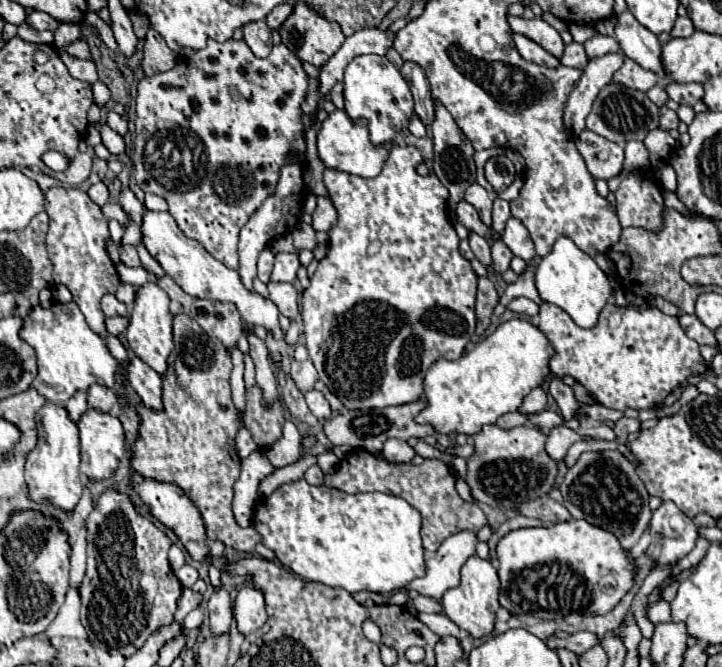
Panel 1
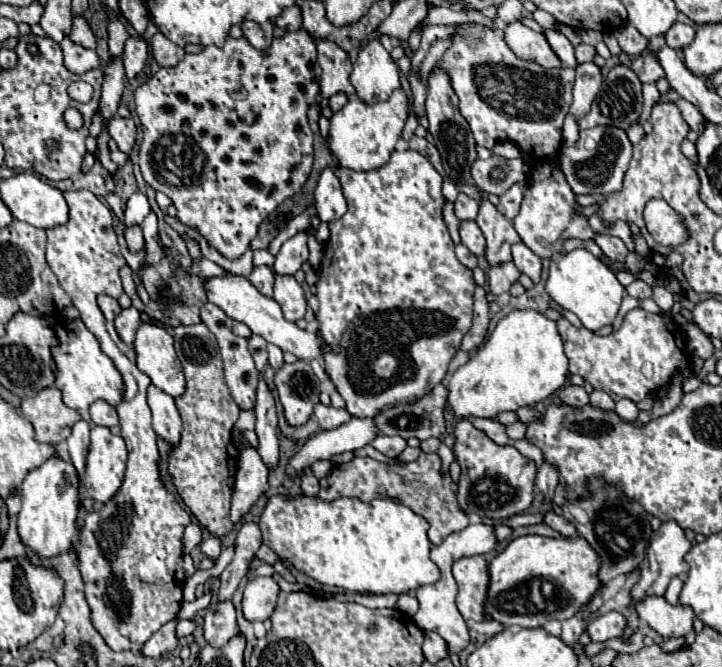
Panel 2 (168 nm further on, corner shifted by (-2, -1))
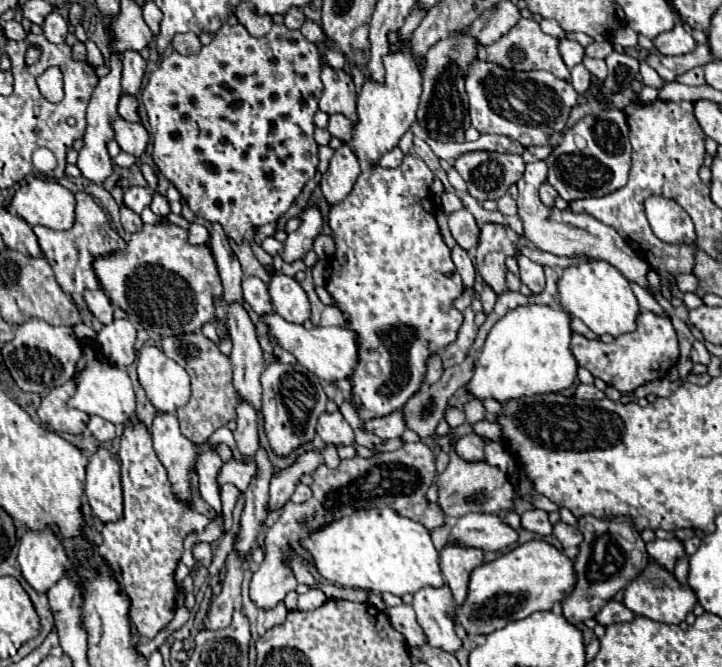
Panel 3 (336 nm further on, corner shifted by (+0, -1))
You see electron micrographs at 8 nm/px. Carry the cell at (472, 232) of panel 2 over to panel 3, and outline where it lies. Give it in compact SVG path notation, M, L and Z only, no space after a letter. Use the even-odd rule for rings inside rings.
M467 209L449 213L449 231L455 237L455 241L473 255L473 249L477 245L479 227L477 227L473 215Z

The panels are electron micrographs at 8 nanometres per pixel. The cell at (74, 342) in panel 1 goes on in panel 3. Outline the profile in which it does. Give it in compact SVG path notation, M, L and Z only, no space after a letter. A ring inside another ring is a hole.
M83 343L83 359L79 361L75 379L77 379L77 391L69 399L71 407L85 411L87 415L99 415L111 421L113 425L125 425L135 415L137 399L129 375L125 373L125 369L119 369L111 365L107 359L103 359L103 353L95 345Z

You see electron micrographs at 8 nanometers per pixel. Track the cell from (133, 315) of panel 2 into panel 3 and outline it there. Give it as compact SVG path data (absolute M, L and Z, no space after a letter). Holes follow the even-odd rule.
M121 319L117 323L105 325L97 335L97 345L101 353L119 369L129 367L135 361L135 341L137 331L133 323L127 319Z

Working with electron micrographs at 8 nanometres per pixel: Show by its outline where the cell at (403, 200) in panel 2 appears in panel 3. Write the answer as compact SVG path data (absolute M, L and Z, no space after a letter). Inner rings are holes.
M413 153L405 155L403 163L395 169L367 165L353 191L329 211L337 251L329 259L331 279L327 281L327 291L349 317L347 325L359 333L359 363L351 375L351 399L363 421L399 411L419 391L427 357L453 343L463 323L463 313L453 307L453 301L463 293L463 283L435 221L429 193L433 177L423 159Z

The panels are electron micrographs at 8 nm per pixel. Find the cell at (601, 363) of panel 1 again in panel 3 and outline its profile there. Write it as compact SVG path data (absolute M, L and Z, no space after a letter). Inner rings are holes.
M641 311L637 319L637 329L633 333L615 337L611 343L603 343L599 339L591 341L583 335L575 333L571 341L571 351L579 361L579 367L591 371L593 377L603 379L607 385L617 387L619 391L635 391L637 387L667 377L669 369L679 361L679 343L677 333L669 319L657 317L651 311Z

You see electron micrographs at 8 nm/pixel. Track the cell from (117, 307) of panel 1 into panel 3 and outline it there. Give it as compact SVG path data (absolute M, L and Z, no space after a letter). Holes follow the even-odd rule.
M85 289L85 291L83 291L83 301L85 301L87 309L93 313L93 317L95 317L99 323L107 325L107 323L113 321L113 305L111 305L111 301L107 299L105 291L101 291L101 289L95 289L95 291Z

